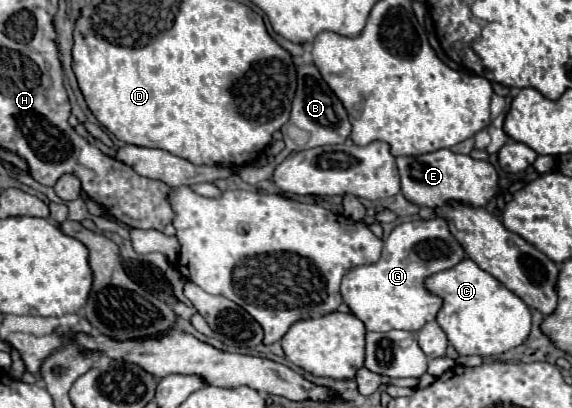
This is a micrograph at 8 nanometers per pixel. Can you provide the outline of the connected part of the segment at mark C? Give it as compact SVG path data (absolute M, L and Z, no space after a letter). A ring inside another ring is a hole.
M462 259L462 263L430 275L424 285L430 293L442 299L442 309L436 315L436 323L442 327L442 331L446 331L448 343L458 351L460 357L500 355L528 339L528 305L490 273L482 271L472 259Z

